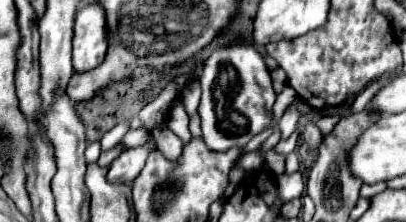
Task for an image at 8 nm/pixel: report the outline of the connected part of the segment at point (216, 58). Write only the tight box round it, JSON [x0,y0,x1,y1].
[199,43,275,151]

